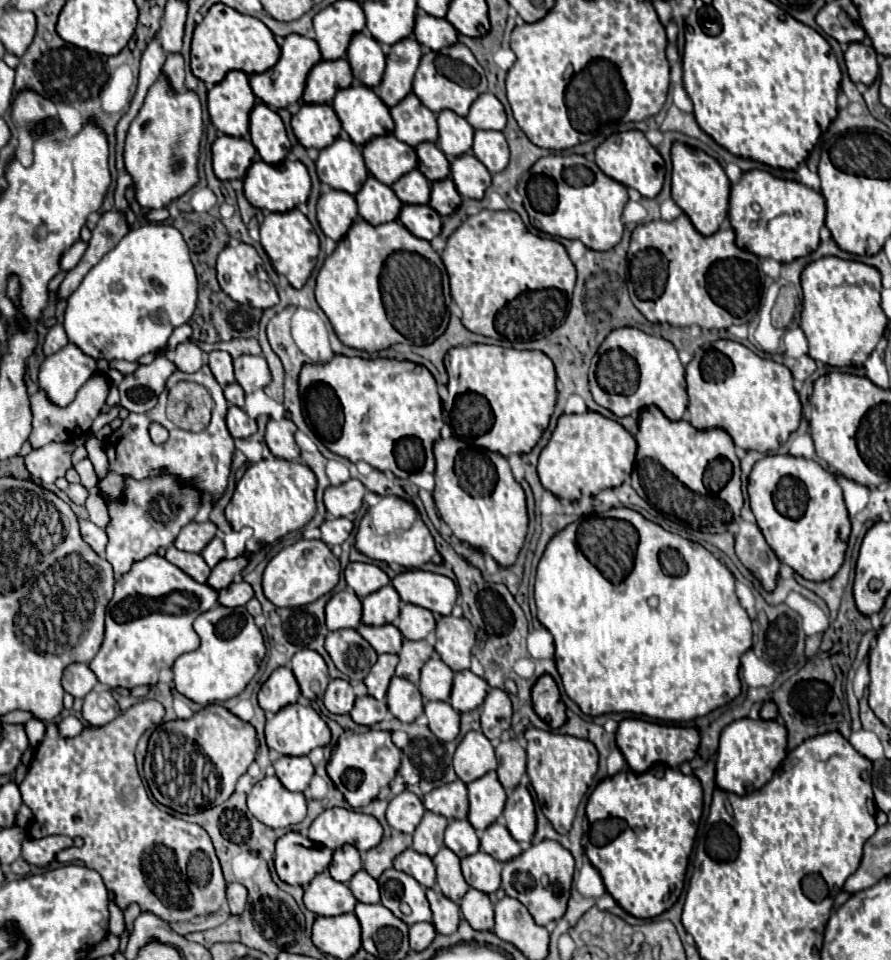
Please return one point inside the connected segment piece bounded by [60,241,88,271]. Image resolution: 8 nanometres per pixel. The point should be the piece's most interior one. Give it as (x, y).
(70, 259)

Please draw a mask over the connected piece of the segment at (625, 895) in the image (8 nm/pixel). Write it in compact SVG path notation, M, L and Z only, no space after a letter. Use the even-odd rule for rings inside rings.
M624 767L614 777L604 779L588 799L586 815L590 821L590 843L586 855L602 875L606 891L630 915L638 919L652 919L670 909L684 889L688 857L694 845L698 823L702 815L702 787L694 775L682 775L670 767L650 767L636 775Z

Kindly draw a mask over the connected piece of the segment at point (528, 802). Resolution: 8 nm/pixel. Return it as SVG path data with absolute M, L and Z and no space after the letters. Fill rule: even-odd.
M524 785L510 791L504 807L504 819L510 835L522 845L522 849L528 849L536 830L536 813L532 795Z

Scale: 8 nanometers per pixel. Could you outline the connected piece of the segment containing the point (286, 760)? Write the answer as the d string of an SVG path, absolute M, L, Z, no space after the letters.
M280 757L274 763L274 769L288 791L304 791L314 775L314 765L308 757Z

